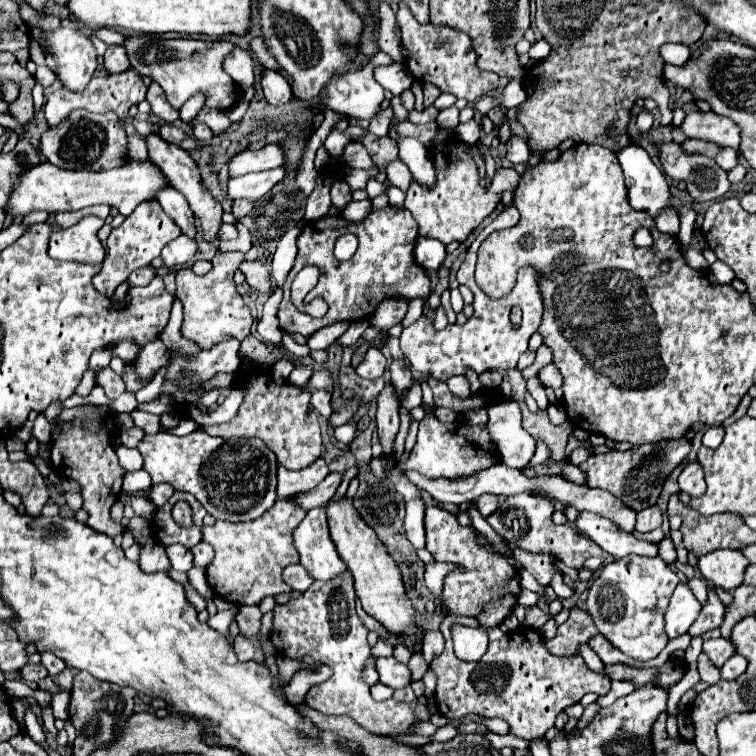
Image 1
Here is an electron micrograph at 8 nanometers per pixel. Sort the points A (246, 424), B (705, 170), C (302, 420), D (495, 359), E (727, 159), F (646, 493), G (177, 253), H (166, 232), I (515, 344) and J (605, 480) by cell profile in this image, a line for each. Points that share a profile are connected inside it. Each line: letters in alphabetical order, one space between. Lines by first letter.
A C
B
D I
E
F J
G
H

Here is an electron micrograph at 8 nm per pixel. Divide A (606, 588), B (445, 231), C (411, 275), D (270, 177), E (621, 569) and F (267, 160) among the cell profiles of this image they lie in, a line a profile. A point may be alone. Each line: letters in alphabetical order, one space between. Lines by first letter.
A E
B
C
D
F

